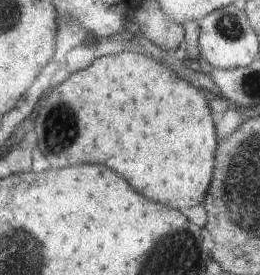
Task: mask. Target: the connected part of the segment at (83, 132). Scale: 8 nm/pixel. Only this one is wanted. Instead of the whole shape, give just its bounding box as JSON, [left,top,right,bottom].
[35,51,220,209]

